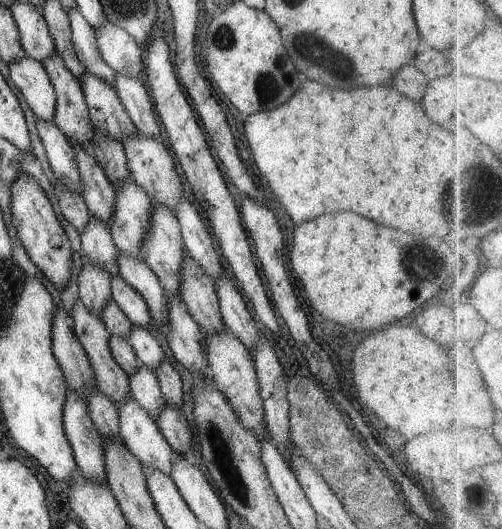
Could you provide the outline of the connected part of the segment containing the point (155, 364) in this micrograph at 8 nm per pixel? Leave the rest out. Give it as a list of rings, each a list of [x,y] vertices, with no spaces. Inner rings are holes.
[[[133,326],[128,342],[140,364],[147,370],[155,373],[161,366],[161,362],[165,360],[161,343],[156,340],[150,330]]]

